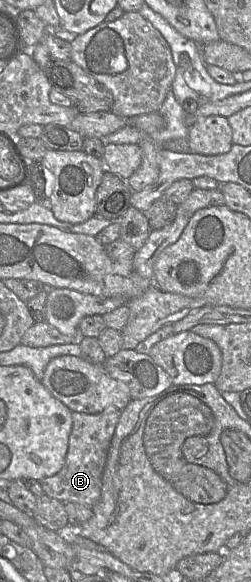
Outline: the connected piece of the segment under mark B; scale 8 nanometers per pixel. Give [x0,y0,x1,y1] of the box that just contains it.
[39,409,121,508]

